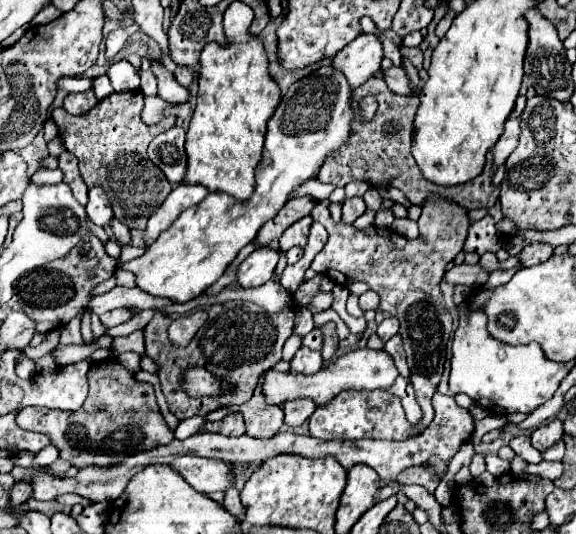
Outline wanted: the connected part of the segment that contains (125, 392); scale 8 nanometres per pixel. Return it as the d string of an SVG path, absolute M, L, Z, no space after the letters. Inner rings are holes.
M118 360L92 362L88 380L90 394L80 410L64 412L50 408L22 408L16 416L18 426L24 430L46 432L52 438L52 444L58 446L60 456L80 470L86 466L108 468L132 454L150 450L160 444L170 444L174 440L174 432L164 422L156 404L154 388L150 384L136 382ZM106 412L118 414L112 414L106 420Z

